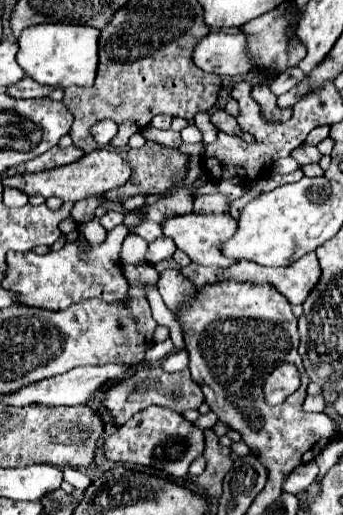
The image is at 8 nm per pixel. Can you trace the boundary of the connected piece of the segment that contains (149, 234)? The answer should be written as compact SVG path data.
M143 221L143 223L135 225L135 227L131 227L129 233L143 237L147 243L151 243L151 241L155 241L159 235L163 235L161 225L159 225L159 223L153 223L153 221Z

